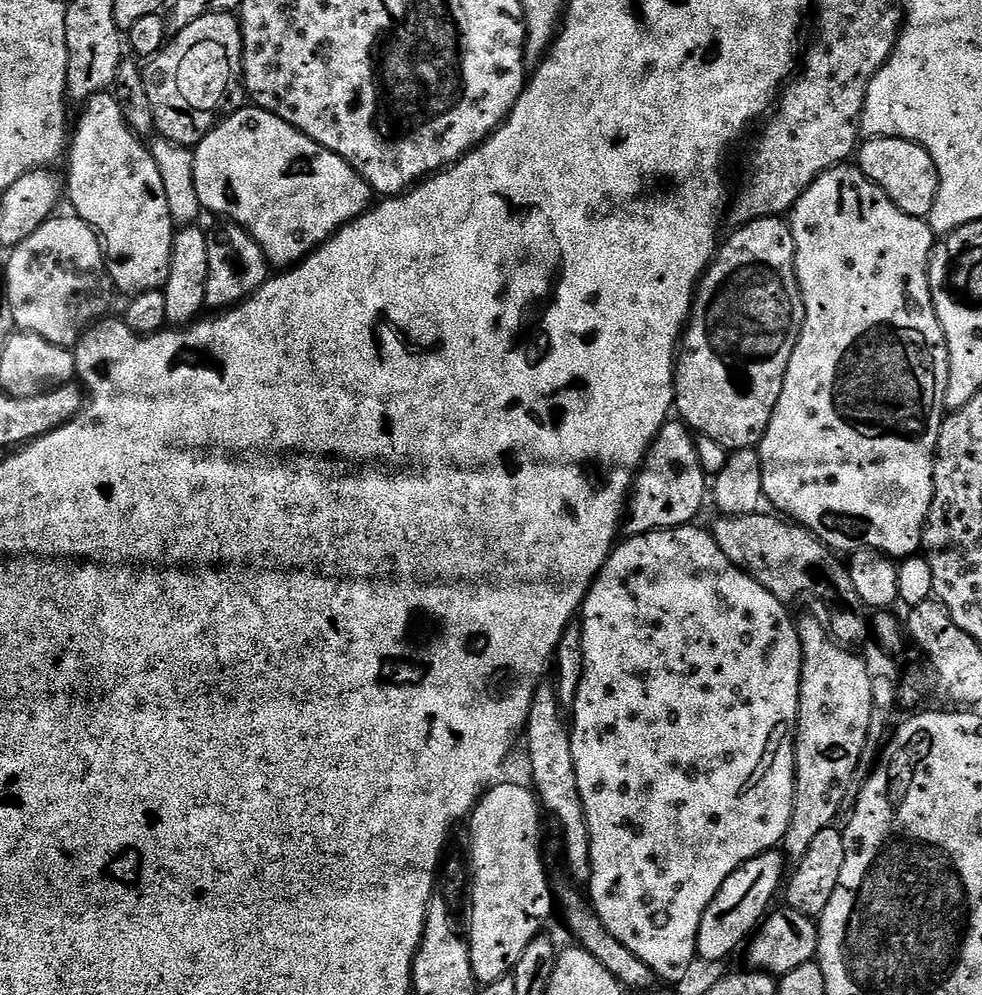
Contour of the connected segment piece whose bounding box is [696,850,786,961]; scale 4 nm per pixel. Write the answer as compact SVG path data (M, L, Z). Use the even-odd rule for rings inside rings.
M783 851L763 852L750 858L741 868L734 870L734 874L726 878L726 882L722 882L718 894L714 894L710 906L706 906L706 914L702 914L702 922L698 926L696 955L701 961L726 959L760 927L773 907L772 899L775 898L776 891L779 888L781 891L785 883L784 860L786 861L786 856Z

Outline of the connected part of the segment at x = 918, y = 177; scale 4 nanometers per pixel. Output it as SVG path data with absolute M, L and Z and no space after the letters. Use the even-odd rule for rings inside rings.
M878 136L868 138L859 145L858 167L861 172L874 182L902 210L911 216L927 218L934 210L934 204L938 198L938 186L940 175L934 166L934 158L930 158L928 151L915 140L903 140L902 138L890 138Z

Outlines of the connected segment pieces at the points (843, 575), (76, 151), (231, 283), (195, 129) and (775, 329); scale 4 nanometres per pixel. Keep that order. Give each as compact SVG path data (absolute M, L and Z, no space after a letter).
M761 510L749 516L721 515L714 527L714 535L722 554L726 554L734 566L754 577L763 588L770 590L770 594L785 606L792 606L795 600L821 600L832 608L845 608L848 612L836 620L837 626L844 628L842 640L845 645L852 646L867 632L869 635L869 621L867 624L858 613L852 612L859 609L861 603L854 582L850 582L845 561L807 528L801 528L795 522L789 523L776 514L767 516L766 512Z
M105 94L95 97L91 101L88 113L84 116L84 121L80 126L75 127L74 135L70 140L70 151L67 153L66 161L68 160L68 174L72 182L70 184L70 196L72 192L72 204L75 215L79 219L85 220L90 227L95 228L96 235L100 237L105 249L108 259L108 275L112 277L112 283L117 293L125 292L128 298L135 298L144 295L145 292L158 292L164 288L170 278L172 270L172 250L176 245L176 234L178 231L177 221L174 219L172 211L170 210L170 202L166 200L166 186L162 186L162 174L158 174L158 162L152 156L151 147L147 143L143 144L141 137L130 125L126 122L124 117L124 105L116 99L115 95Z
M224 222L221 228L207 233L210 274L207 282L207 307L231 310L252 299L270 279L270 265L262 246L242 226Z
M209 10L179 30L181 32L177 36L175 33L174 43L165 47L157 56L151 57L143 65L142 71L146 82L146 95L150 97L150 106L154 106L155 131L172 144L192 150L222 121L245 107L244 29L240 27L239 19L233 13L231 16L228 12Z
M767 216L737 227L735 231L736 233L725 244L723 241L719 245L712 263L709 264L703 280L697 287L692 301L692 315L686 325L686 331L682 337L682 347L679 349L676 361L676 399L674 401L675 415L683 420L693 433L706 439L713 439L714 442L720 443L722 447L728 449L729 453L737 452L743 448L756 448L760 439L766 434L774 410L778 406L778 400L782 398L782 388L790 366L790 358L794 358L794 350L798 346L798 338L802 334L806 322L806 302L802 298L802 290L796 273L796 246L791 223L778 216Z

